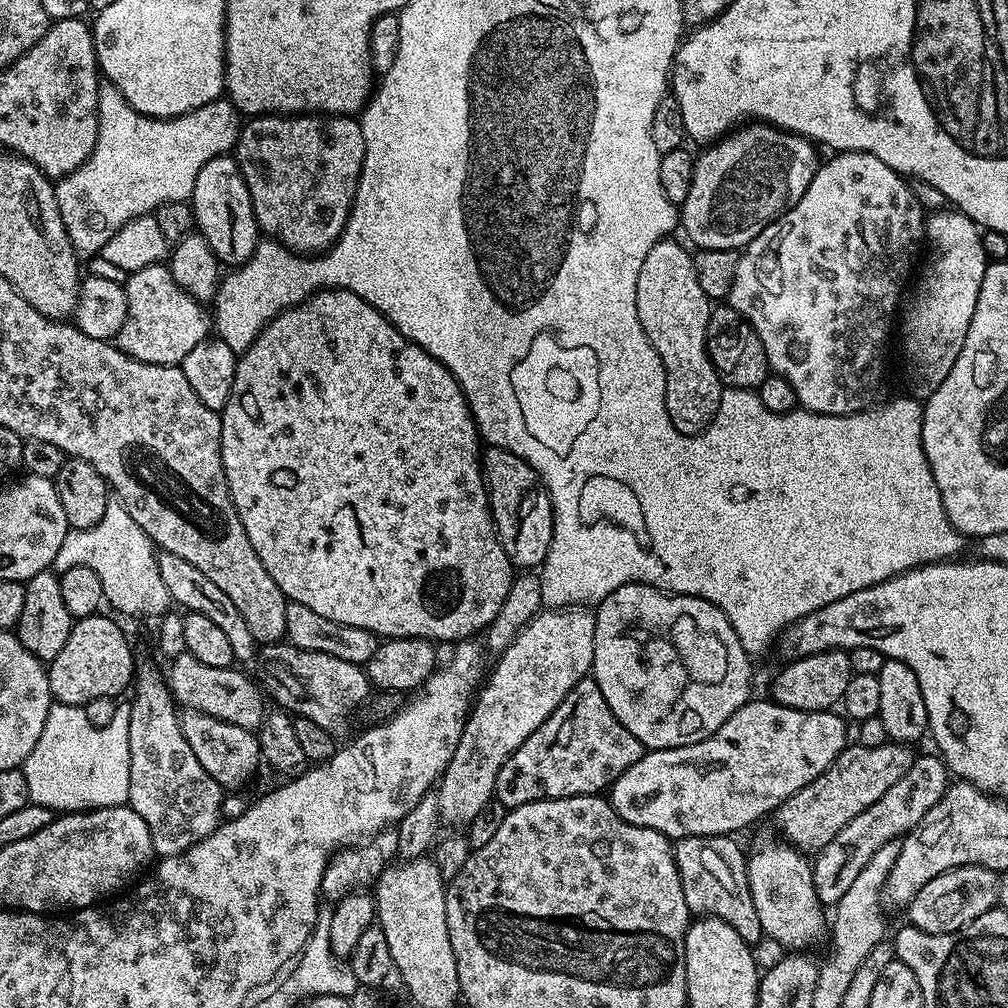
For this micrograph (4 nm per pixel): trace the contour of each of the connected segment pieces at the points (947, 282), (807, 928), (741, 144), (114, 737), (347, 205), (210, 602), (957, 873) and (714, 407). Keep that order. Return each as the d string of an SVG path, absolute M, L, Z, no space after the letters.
M933 211L927 217L924 234L926 248L932 251L928 256L928 269L917 282L912 297L903 301L902 315L898 320L900 344L904 347L904 356L909 360L908 372L912 375L910 392L916 398L927 398L934 394L934 390L938 390L938 386L946 382L946 374L950 374L954 362L958 362L958 354L962 354L962 342L966 342L966 330L970 330L970 318L974 318L974 306L978 306L978 290L982 290L982 278L990 263L988 252L984 249L984 240L980 237L982 229L965 212Z
M783 839L756 840L752 852L747 853L748 885L754 901L758 922L765 937L786 947L789 951L801 951L812 945L828 928L825 907L817 898L809 857Z
M748 122L727 136L709 143L704 153L696 156L694 178L690 182L690 194L678 212L682 232L696 243L697 249L740 250L745 244L758 238L767 224L772 223L781 212L785 211L799 196L806 194L812 175L816 173L817 145L805 136L795 136L783 128L774 128L767 122Z
M53 703L50 714L46 714L46 726L42 726L42 738L22 765L29 801L51 808L56 814L127 805L131 709L131 703L117 703L114 718L99 728L86 718L83 707Z
M269 114L251 117L247 123L245 128L243 125L239 129L234 159L246 182L246 190L250 190L257 229L297 254L328 251L342 234L356 196L356 181L364 157L359 119L319 114Z
M163 550L157 551L155 555L159 577L169 590L171 603L179 606L185 613L197 612L213 620L226 634L230 650L234 650L235 663L240 666L245 666L244 664L250 663L251 660L253 663L258 656L258 645L254 634L250 634L250 626L246 626L246 618L242 618L242 614L238 614L238 606L230 602L230 594L223 592L215 582L210 582L210 578L206 578L206 574L198 570L198 566L190 566L186 558L178 558L178 554L170 554Z
M971 864L965 868L952 868L948 872L938 874L938 878L930 878L922 890L907 904L906 913L911 927L930 934L946 934L965 928L974 918L982 918L982 914L993 911L1000 899L1000 878L989 868L981 868Z
M676 238L658 241L654 250L646 254L642 270L638 270L636 287L638 322L642 322L642 330L646 338L650 338L650 346L654 346L666 370L666 410L670 414L670 422L674 422L678 431L685 432L687 436L695 436L705 431L715 421L716 411L720 409L722 391L720 376L714 370L712 360L708 356L708 320L712 317L713 305L708 296L702 294L702 285L698 283L698 274L694 270L692 258L693 253L687 252Z

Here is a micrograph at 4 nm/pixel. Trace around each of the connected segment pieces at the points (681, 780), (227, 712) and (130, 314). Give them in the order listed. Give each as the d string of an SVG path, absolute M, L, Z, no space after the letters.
M749 699L747 704L743 704L732 717L725 722L722 727L710 734L710 738L706 738L702 742L694 742L690 746L678 746L677 748L657 748L655 750L645 751L644 757L638 762L634 762L634 766L630 766L630 770L626 770L622 775L614 781L610 789L610 799L612 809L621 816L626 822L630 822L634 826L646 826L650 830L658 830L669 838L679 838L682 836L727 836L729 834L737 834L743 828L751 826L755 820L760 820L764 815L775 813L782 802L786 802L786 798L790 798L794 794L798 794L798 790L802 790L802 786L810 786L810 782L814 782L814 778L818 778L828 767L838 758L840 751L848 747L850 743L850 728L846 723L843 715L837 714L835 711L826 712L803 712L802 710L794 710L787 708L781 704L773 702L771 699L756 700Z
M188 651L172 659L167 667L166 683L168 690L172 694L173 701L181 709L210 714L222 722L230 722L234 726L253 730L259 729L260 723L264 721L265 697L253 681L252 685L240 673L243 671L239 667L206 666L206 662L198 662L198 658L194 658Z
M167 263L151 264L131 273L123 281L123 286L128 307L126 322L122 322L122 330L114 337L114 343L133 360L180 366L194 346L209 339L210 316L204 313L205 305L174 282Z

